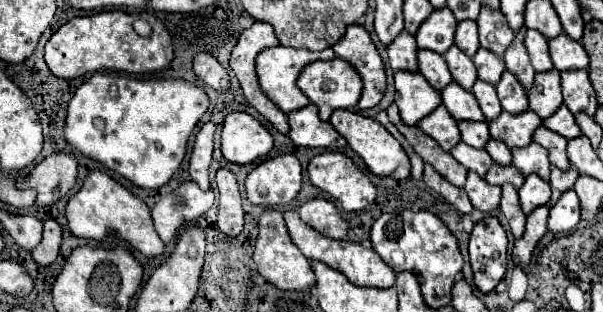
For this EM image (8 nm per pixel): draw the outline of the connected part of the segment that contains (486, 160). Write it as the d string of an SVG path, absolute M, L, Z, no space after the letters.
M459 143L451 149L451 155L463 163L469 171L475 171L477 175L485 177L485 173L489 171L489 167L493 165L493 159L491 155L485 151L485 149L475 149L475 147L469 147L467 143Z

